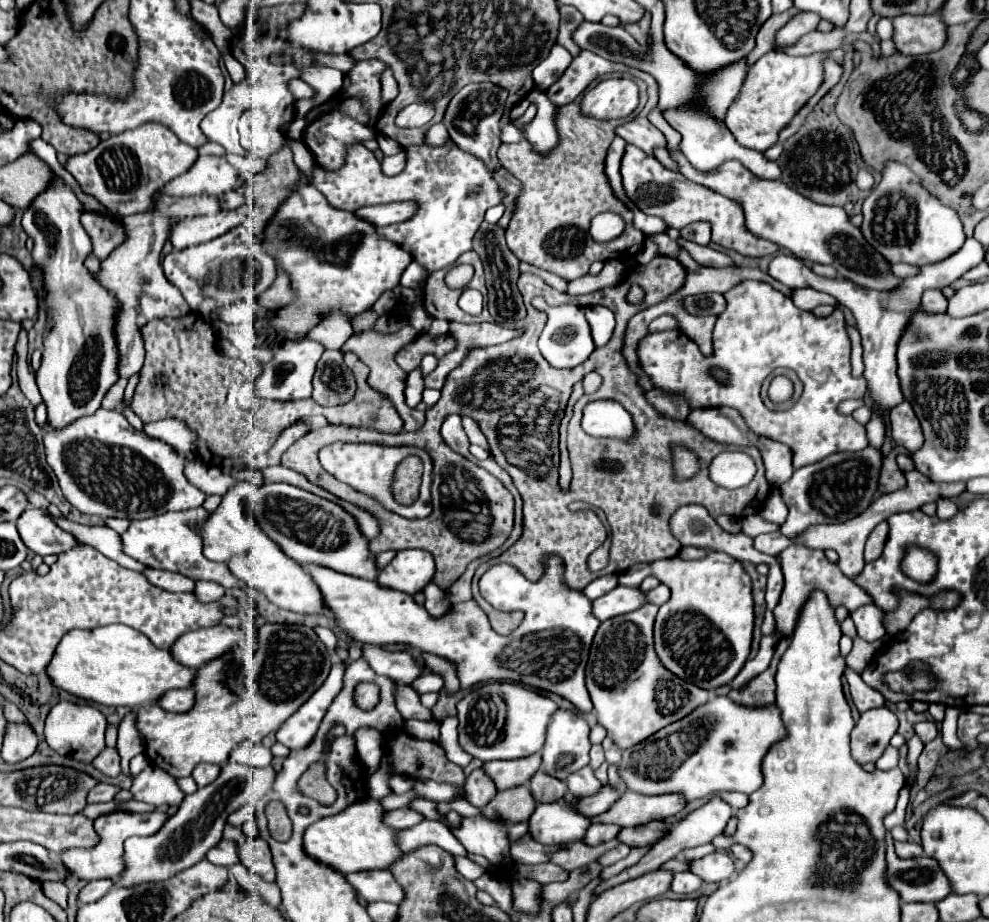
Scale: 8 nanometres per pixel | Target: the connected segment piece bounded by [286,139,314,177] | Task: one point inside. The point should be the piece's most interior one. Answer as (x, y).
(303, 158)

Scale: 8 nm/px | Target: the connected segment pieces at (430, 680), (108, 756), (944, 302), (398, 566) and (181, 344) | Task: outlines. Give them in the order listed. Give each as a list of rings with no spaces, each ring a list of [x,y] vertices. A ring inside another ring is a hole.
[[[426,671],[424,675],[420,675],[418,681],[414,681],[412,689],[414,689],[418,695],[422,695],[422,693],[430,693],[430,691],[436,691],[436,693],[438,693],[438,691],[442,689],[442,685],[444,685],[444,681],[442,681],[442,677],[440,677],[438,673]]]
[[[104,749],[104,753],[100,753],[100,757],[96,757],[94,767],[104,773],[106,777],[118,777],[120,775],[120,755],[116,749]]]
[[[928,289],[922,295],[922,307],[930,313],[944,313],[948,307],[948,299],[940,289]]]
[[[404,549],[378,573],[378,583],[390,589],[400,589],[414,595],[430,583],[434,573],[434,559],[422,549]]]
[[[194,313],[194,323],[198,323],[200,327],[186,329],[182,319],[162,317],[152,319],[144,327],[140,327],[140,335],[144,339],[146,349],[146,361],[134,391],[132,409],[144,423],[160,421],[172,415],[186,421],[188,427],[198,433],[198,457],[204,459],[204,463],[214,465],[214,461],[222,463],[224,457],[228,457],[230,461],[236,455],[244,453],[244,447],[240,445],[240,435],[236,435],[236,425],[242,425],[246,421],[248,411],[226,405],[226,393],[234,381],[232,361],[216,351],[216,335],[212,323],[204,319],[200,313]],[[158,373],[168,375],[166,389],[156,389],[152,385],[152,379]],[[226,429],[228,455],[224,453]]]

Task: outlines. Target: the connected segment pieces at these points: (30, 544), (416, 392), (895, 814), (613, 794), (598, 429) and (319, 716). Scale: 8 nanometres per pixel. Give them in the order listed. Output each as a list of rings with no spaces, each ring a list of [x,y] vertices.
[[[28,507],[16,521],[16,529],[20,533],[20,539],[24,541],[24,545],[38,553],[38,555],[58,555],[62,551],[74,549],[78,545],[78,541],[62,531],[60,527],[56,527],[50,519],[50,515],[42,509],[34,509]]]
[[[416,369],[406,379],[406,389],[404,389],[406,405],[408,407],[416,407],[422,401],[422,391],[424,391],[424,379],[420,375],[420,369]]]
[[[904,787],[904,789],[900,791],[900,799],[898,799],[898,803],[896,803],[896,809],[884,817],[884,827],[886,827],[886,829],[904,825],[906,805],[908,805],[908,787]]]
[[[604,785],[600,789],[600,793],[596,793],[596,797],[582,797],[574,803],[574,809],[584,815],[584,817],[594,817],[604,813],[616,799],[620,797],[620,789],[612,789],[608,785]]]
[[[598,399],[588,403],[582,415],[582,429],[600,439],[632,439],[636,435],[632,415],[614,399]]]
[[[336,663],[324,681],[324,685],[308,699],[306,705],[302,705],[276,733],[276,739],[286,745],[288,749],[304,749],[314,741],[314,735],[326,715],[326,709],[334,701],[334,697],[342,689],[342,675],[344,665]]]

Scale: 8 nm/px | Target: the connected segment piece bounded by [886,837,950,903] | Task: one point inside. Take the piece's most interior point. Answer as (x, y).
(919, 878)

